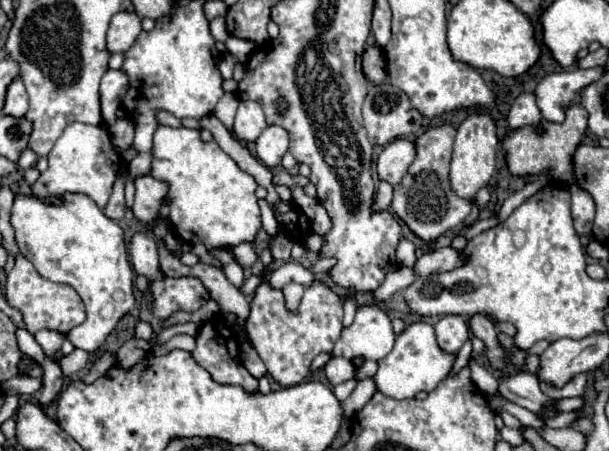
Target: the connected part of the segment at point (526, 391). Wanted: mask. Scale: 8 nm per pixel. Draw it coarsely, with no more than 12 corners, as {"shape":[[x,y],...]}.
{"shape":[[530,372],[500,376],[498,392],[506,400],[540,412],[554,402],[540,392]]}

